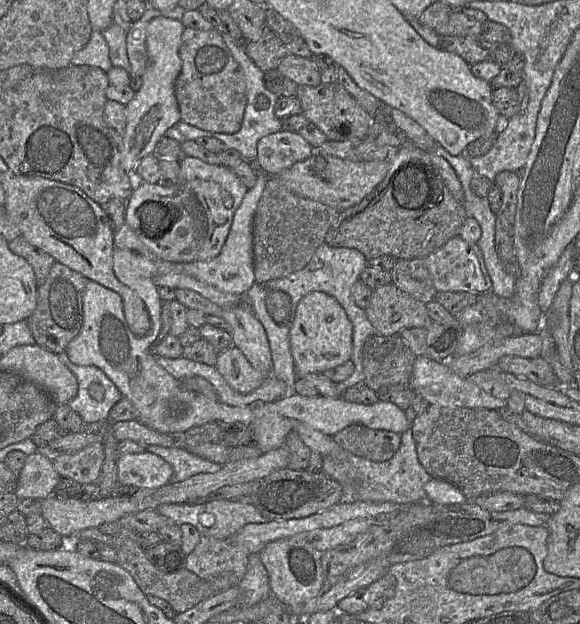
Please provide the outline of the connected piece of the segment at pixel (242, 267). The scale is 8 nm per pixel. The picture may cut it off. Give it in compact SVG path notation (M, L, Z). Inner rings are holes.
M258 169L256 185L249 189L237 209L229 235L221 252L210 260L189 263L177 263L176 272L184 273L195 279L205 282L217 289L235 295L246 295L255 283L254 273L254 217L257 205L263 193L268 175Z

